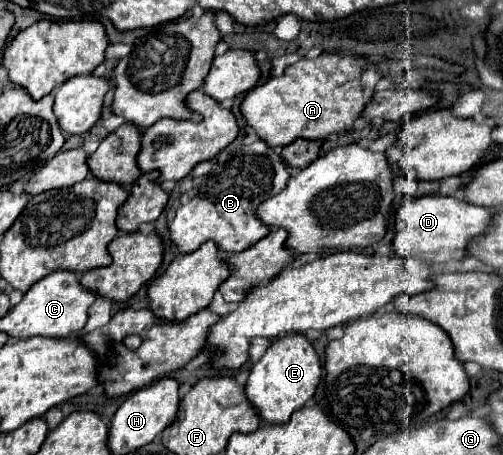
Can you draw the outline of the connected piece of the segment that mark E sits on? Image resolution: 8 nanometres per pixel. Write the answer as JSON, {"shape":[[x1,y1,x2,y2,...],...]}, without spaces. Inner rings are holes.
{"shape":[[290,334,272,342,266,354,252,364,250,376,244,384,244,394,264,422,282,424,288,422,292,412,302,408,314,396,320,376,322,366,312,344,302,334]]}

